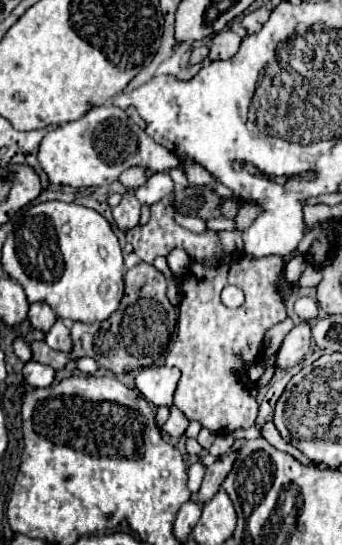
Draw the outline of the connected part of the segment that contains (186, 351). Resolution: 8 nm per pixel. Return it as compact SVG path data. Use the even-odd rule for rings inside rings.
M157 202L151 206L151 220L145 226L135 226L127 232L127 242L133 246L133 252L143 262L153 262L157 256L167 256L173 248L183 248L191 258L191 268L187 276L183 276L181 282L181 304L179 304L179 320L177 320L177 340L169 346L167 352L167 366L177 366L181 370L181 380L175 390L175 408L181 410L189 420L197 420L203 424L203 428L209 428L217 434L227 434L235 428L249 428L255 424L257 418L257 400L251 398L245 390L245 370L249 364L261 360L261 344L265 332L283 322L287 318L285 310L285 294L281 290L283 286L283 258L281 256L265 256L249 260L245 254L231 256L221 248L221 242L215 232L207 230L205 234L193 234L187 228L179 226L173 216L167 212L163 202ZM219 258L219 266L211 266L209 260ZM235 284L243 290L245 302L231 310L225 308L219 294L225 286Z

